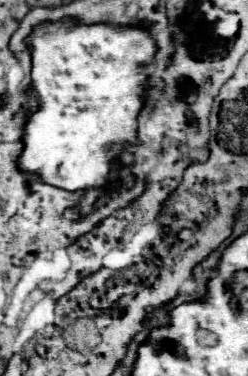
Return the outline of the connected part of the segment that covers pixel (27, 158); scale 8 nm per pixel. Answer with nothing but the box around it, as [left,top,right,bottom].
[18,19,156,191]

